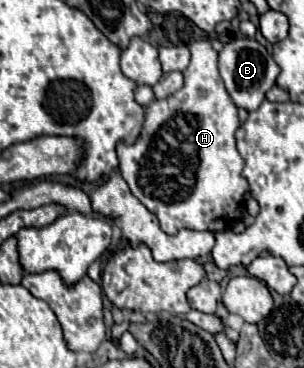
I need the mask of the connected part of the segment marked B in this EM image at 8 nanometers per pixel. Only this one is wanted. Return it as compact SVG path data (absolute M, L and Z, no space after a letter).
M237 38L237 40L227 42L223 46L223 50L219 52L219 72L221 72L221 78L225 82L229 96L233 98L233 102L239 108L245 108L249 112L257 110L261 106L267 90L271 86L275 86L275 80L279 76L279 68L277 68L277 62L273 60L273 56L265 50L265 46L261 46L253 38Z

